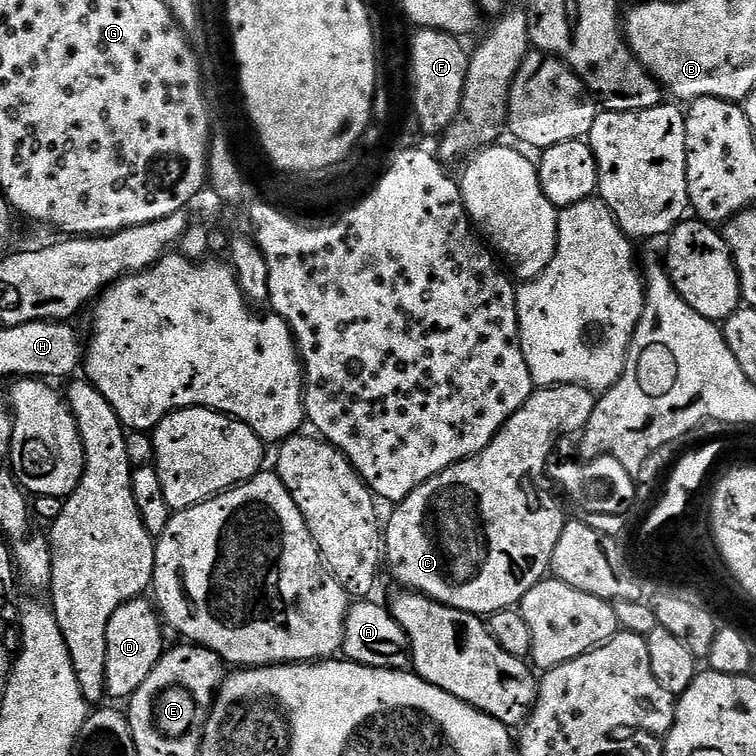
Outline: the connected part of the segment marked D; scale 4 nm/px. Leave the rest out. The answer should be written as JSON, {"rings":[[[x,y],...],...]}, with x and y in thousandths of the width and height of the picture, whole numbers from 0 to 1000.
{"rings":[[[196,791],[169,794],[146,817],[140,828],[140,907],[139,917],[160,929],[168,927],[198,897],[198,886],[209,881],[220,858],[213,843],[214,816]]]}

